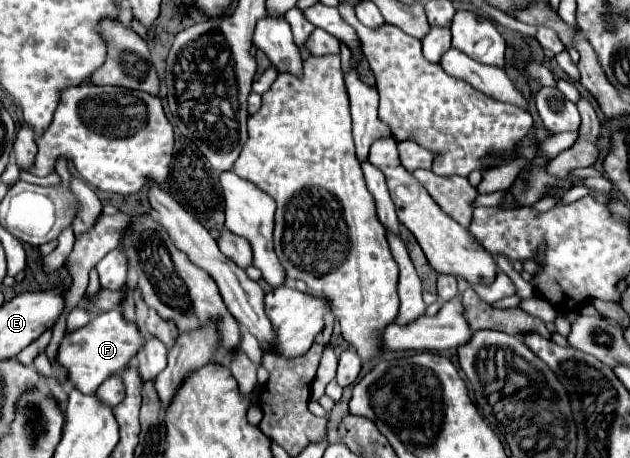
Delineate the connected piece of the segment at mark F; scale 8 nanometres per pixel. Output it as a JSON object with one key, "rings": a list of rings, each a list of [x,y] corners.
{"rings":[[[113,308],[109,312],[103,312],[95,316],[87,326],[79,330],[71,330],[63,336],[55,362],[67,370],[67,380],[83,394],[95,394],[97,386],[117,374],[119,370],[127,368],[137,350],[141,348],[141,334],[133,322],[127,322],[119,308]]]}

